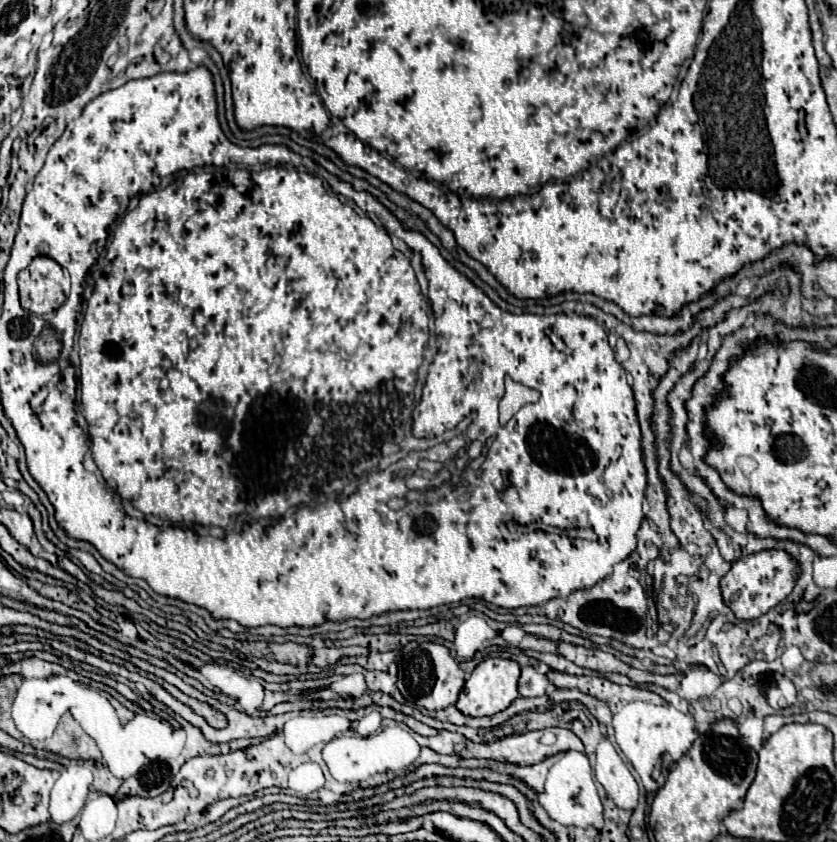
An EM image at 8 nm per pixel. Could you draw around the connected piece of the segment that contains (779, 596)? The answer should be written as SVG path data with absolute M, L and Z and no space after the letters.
M772 548L762 550L758 554L742 556L732 564L730 572L722 578L722 596L726 604L734 610L736 618L740 620L760 618L792 592L798 580L798 572L800 572L798 560L786 550Z

